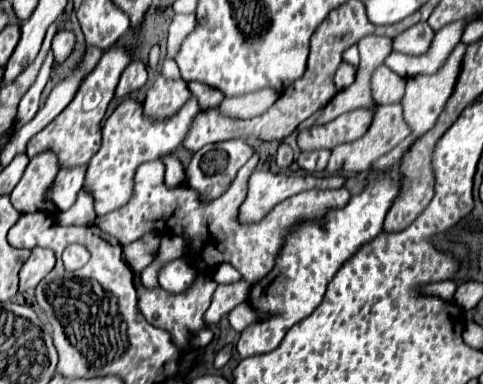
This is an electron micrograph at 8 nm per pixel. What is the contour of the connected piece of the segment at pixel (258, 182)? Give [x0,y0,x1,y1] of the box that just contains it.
[239,171,345,223]

